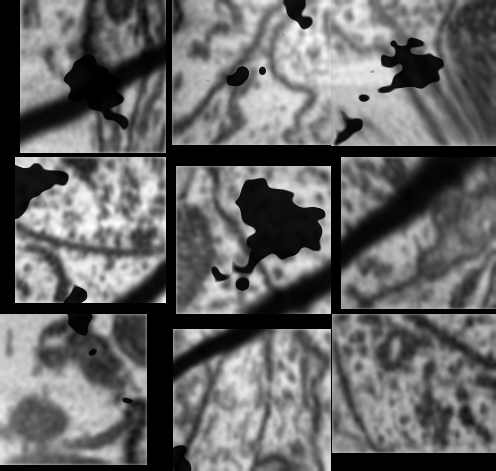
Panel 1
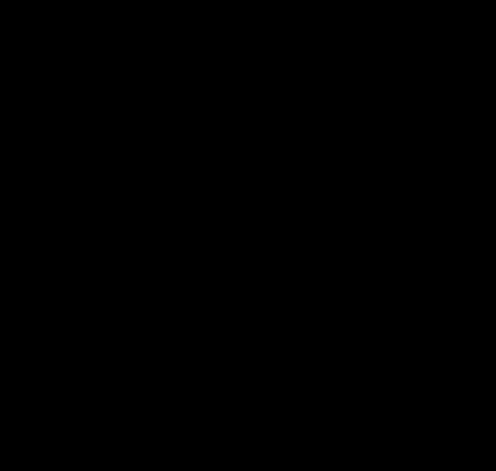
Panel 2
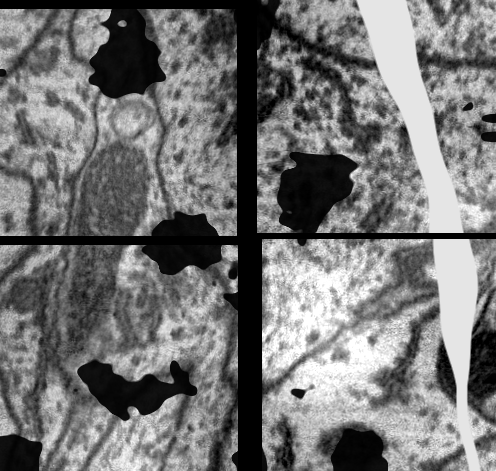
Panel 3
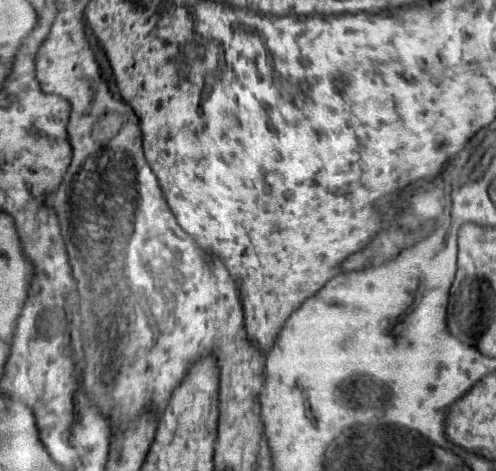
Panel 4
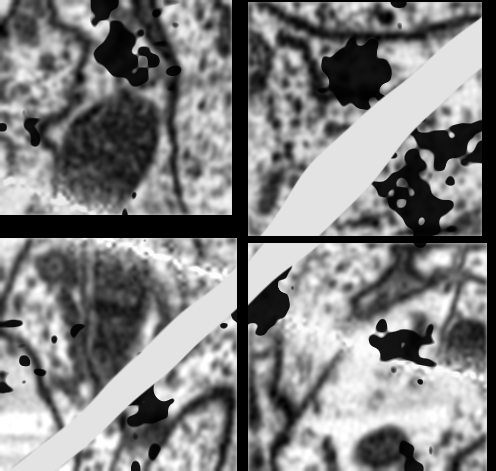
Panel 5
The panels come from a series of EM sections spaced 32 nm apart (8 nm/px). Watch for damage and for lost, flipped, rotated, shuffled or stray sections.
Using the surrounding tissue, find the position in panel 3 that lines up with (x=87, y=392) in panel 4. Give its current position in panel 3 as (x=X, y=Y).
(x=52, y=368)

